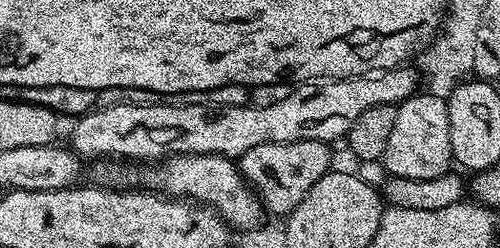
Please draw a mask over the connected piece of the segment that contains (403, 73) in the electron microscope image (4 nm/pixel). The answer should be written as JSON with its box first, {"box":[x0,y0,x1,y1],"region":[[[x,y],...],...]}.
{"box":[71,66,419,162],"region":[[[402,66],[399,68],[388,68],[387,70],[379,70],[378,72],[368,72],[365,76],[350,76],[348,80],[323,80],[320,82],[301,82],[296,85],[292,89],[292,92],[289,93],[288,97],[283,100],[283,102],[278,102],[275,106],[268,106],[268,107],[260,107],[256,108],[255,106],[249,104],[248,102],[242,102],[242,104],[233,104],[230,108],[208,108],[205,104],[165,104],[165,102],[159,102],[155,106],[111,106],[110,108],[102,108],[98,107],[96,110],[90,110],[88,114],[85,116],[80,117],[76,121],[77,124],[73,128],[73,144],[71,143],[72,151],[76,152],[78,156],[82,158],[120,158],[122,161],[125,162],[141,162],[137,160],[153,160],[149,162],[160,162],[168,156],[228,156],[230,158],[240,158],[243,153],[247,150],[251,150],[251,146],[263,146],[264,144],[282,144],[283,142],[299,142],[300,140],[323,140],[326,142],[334,142],[333,140],[337,140],[340,138],[348,137],[349,131],[351,130],[351,126],[355,122],[355,118],[359,118],[359,114],[363,114],[363,110],[371,110],[371,106],[383,106],[384,104],[395,104],[398,105],[401,101],[407,99],[408,96],[414,95],[418,91],[417,88],[417,80],[419,81],[419,76],[416,71],[413,72],[409,69],[409,66]]]}

